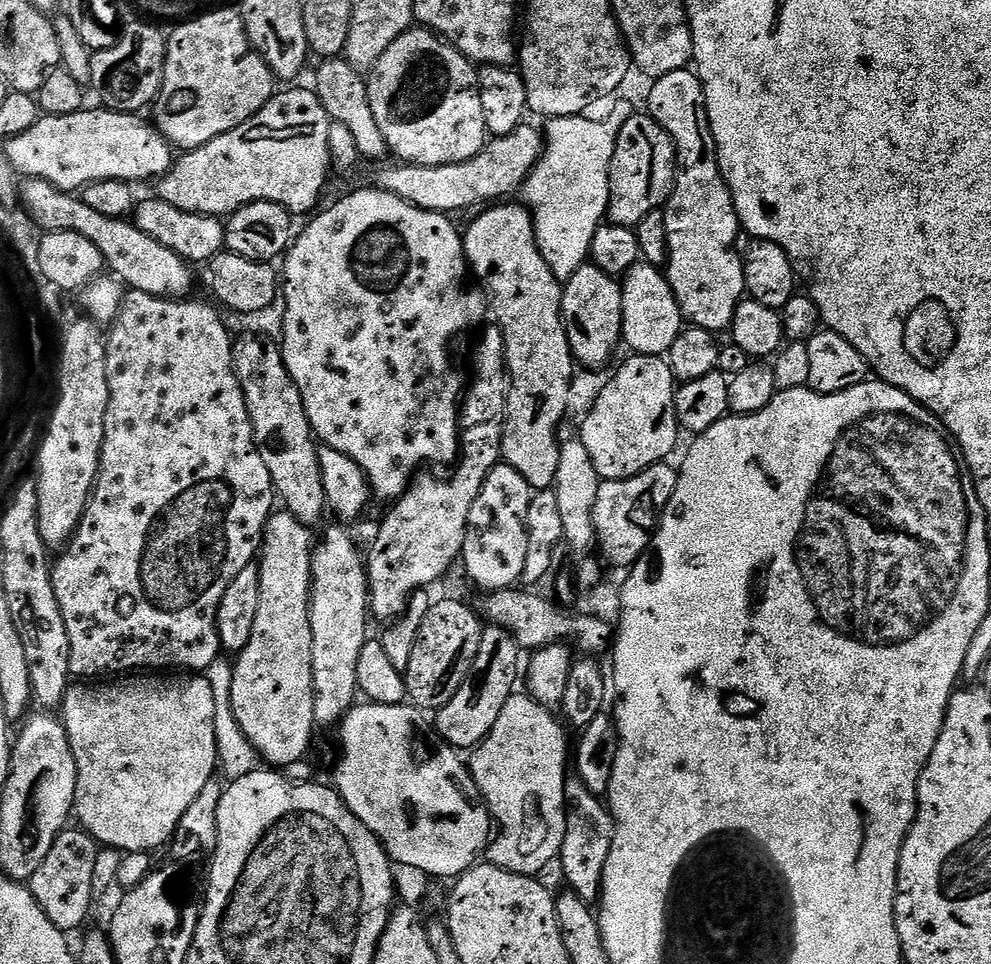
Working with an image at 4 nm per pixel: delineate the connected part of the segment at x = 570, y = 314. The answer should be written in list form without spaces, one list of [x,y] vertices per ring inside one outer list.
[[[587,262],[563,285],[562,314],[572,355],[588,368],[600,368],[623,337],[623,290],[617,277]]]

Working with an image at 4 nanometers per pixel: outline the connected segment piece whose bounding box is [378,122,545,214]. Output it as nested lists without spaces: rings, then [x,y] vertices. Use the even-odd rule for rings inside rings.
[[[520,124],[514,134],[489,139],[484,149],[466,162],[446,166],[393,163],[393,168],[381,170],[379,187],[422,210],[445,214],[460,212],[475,204],[488,206],[493,202],[515,197],[539,162],[545,148],[545,133],[539,127],[531,128],[530,124]]]

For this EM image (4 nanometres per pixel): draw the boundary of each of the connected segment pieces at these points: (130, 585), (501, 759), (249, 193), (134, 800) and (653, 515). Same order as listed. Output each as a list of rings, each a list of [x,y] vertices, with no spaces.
[[[129,291],[123,297],[120,313],[111,325],[112,333],[109,331],[106,336],[110,402],[106,410],[104,445],[100,451],[100,473],[96,475],[96,486],[92,489],[88,510],[70,541],[72,550],[65,551],[65,556],[51,565],[54,594],[70,638],[70,670],[76,678],[108,678],[111,672],[128,674],[133,670],[208,670],[204,668],[210,667],[216,655],[222,652],[219,630],[216,629],[219,604],[243,568],[257,559],[262,548],[264,528],[268,517],[274,512],[270,470],[266,470],[266,462],[262,462],[262,454],[258,454],[250,414],[246,410],[246,398],[236,376],[236,366],[232,363],[233,333],[228,333],[220,317],[221,309],[215,303],[212,305],[204,300],[192,299]]]
[[[513,694],[502,707],[502,712],[498,716],[493,729],[474,751],[471,753],[472,760],[470,759],[470,771],[474,782],[478,786],[478,790],[484,796],[484,803],[488,806],[488,811],[492,814],[492,819],[498,825],[498,831],[495,833],[494,839],[489,843],[488,851],[486,853],[487,859],[491,863],[498,865],[500,868],[510,870],[514,874],[522,874],[523,876],[541,875],[540,871],[547,866],[548,863],[555,861],[560,855],[560,847],[566,838],[566,826],[568,825],[568,799],[566,798],[566,786],[570,779],[570,744],[568,748],[568,736],[564,733],[565,725],[555,720],[553,709],[545,708],[537,700],[533,700],[531,695]]]
[[[292,86],[289,92],[277,91],[272,99],[258,110],[242,126],[206,142],[206,146],[185,151],[184,156],[173,163],[172,168],[158,181],[159,199],[170,202],[170,206],[178,206],[178,210],[186,210],[190,214],[227,218],[233,212],[254,202],[274,202],[280,204],[293,217],[307,217],[312,207],[320,200],[324,187],[328,184],[328,171],[334,165],[330,152],[330,126],[322,102],[315,91]]]
[[[136,674],[131,678],[120,678],[117,684],[108,684],[112,682],[76,682],[69,687],[67,694],[64,696],[64,703],[62,705],[62,719],[64,721],[64,728],[68,731],[70,738],[70,746],[74,754],[74,762],[76,763],[76,802],[74,805],[74,816],[78,821],[79,827],[83,831],[89,832],[92,837],[96,839],[97,845],[103,846],[105,849],[114,848],[119,849],[121,853],[146,852],[151,853],[152,848],[160,848],[169,843],[176,835],[176,827],[182,818],[182,814],[186,814],[186,810],[190,810],[190,804],[194,802],[194,798],[198,798],[198,794],[202,794],[202,786],[206,786],[206,782],[214,779],[214,773],[218,768],[218,761],[216,759],[216,735],[214,734],[214,718],[216,717],[216,694],[217,689],[212,688],[212,684],[207,680],[207,675],[204,674]]]
[[[661,462],[625,480],[605,480],[601,483],[593,508],[595,539],[605,558],[623,570],[631,569],[652,547],[652,538],[660,527],[660,517],[676,489],[678,472],[670,465]]]

